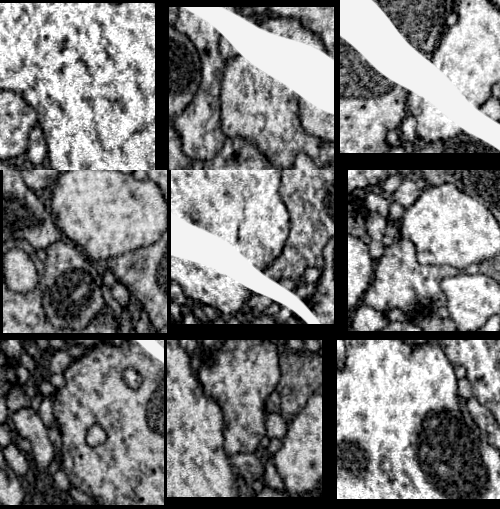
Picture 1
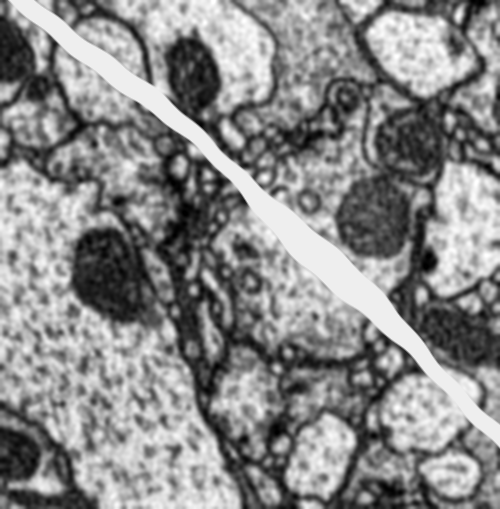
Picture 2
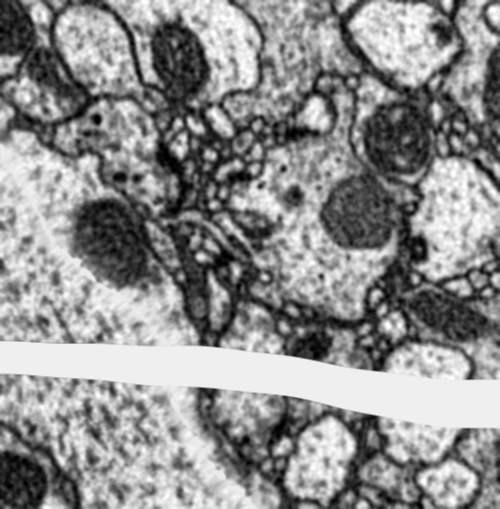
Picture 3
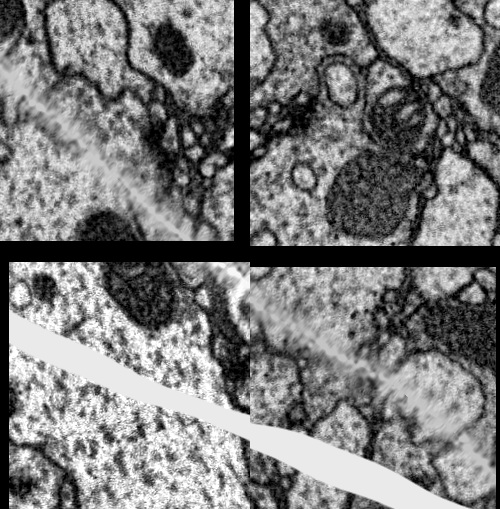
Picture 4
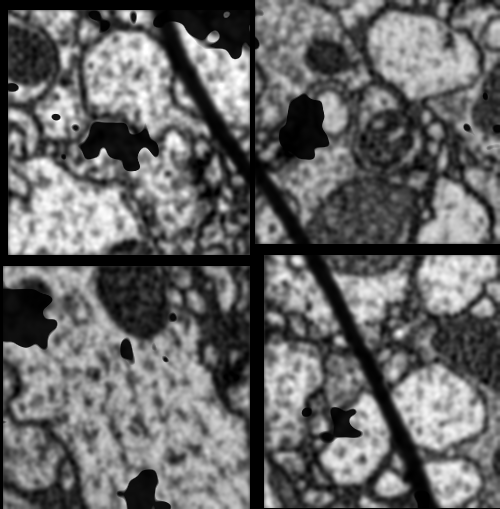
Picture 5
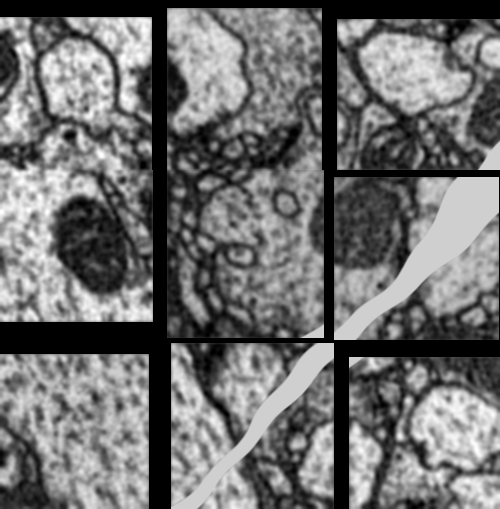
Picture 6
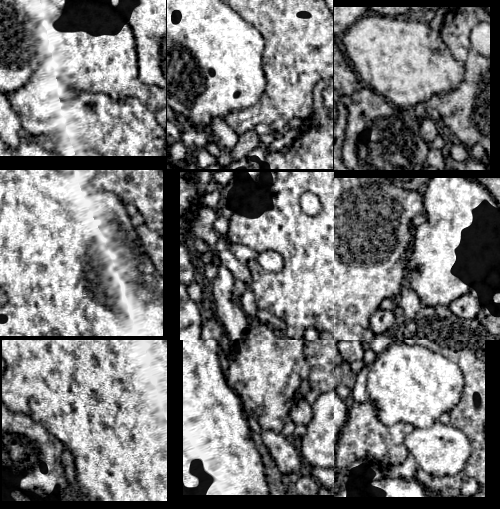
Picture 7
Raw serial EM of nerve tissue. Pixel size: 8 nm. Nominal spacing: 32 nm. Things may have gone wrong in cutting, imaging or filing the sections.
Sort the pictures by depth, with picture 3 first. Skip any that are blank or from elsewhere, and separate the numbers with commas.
3, 2, 7, 6, 4, 5, 1

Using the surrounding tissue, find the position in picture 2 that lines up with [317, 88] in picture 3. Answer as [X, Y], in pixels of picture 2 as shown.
[331, 96]

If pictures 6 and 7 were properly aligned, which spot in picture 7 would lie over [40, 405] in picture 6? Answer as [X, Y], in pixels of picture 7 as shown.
[75, 401]

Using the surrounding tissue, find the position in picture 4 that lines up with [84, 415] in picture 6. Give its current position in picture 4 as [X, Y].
[124, 435]

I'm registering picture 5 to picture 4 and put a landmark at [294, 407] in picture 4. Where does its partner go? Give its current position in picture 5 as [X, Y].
[316, 396]

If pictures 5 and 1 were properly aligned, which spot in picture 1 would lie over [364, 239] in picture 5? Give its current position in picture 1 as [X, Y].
[371, 74]

